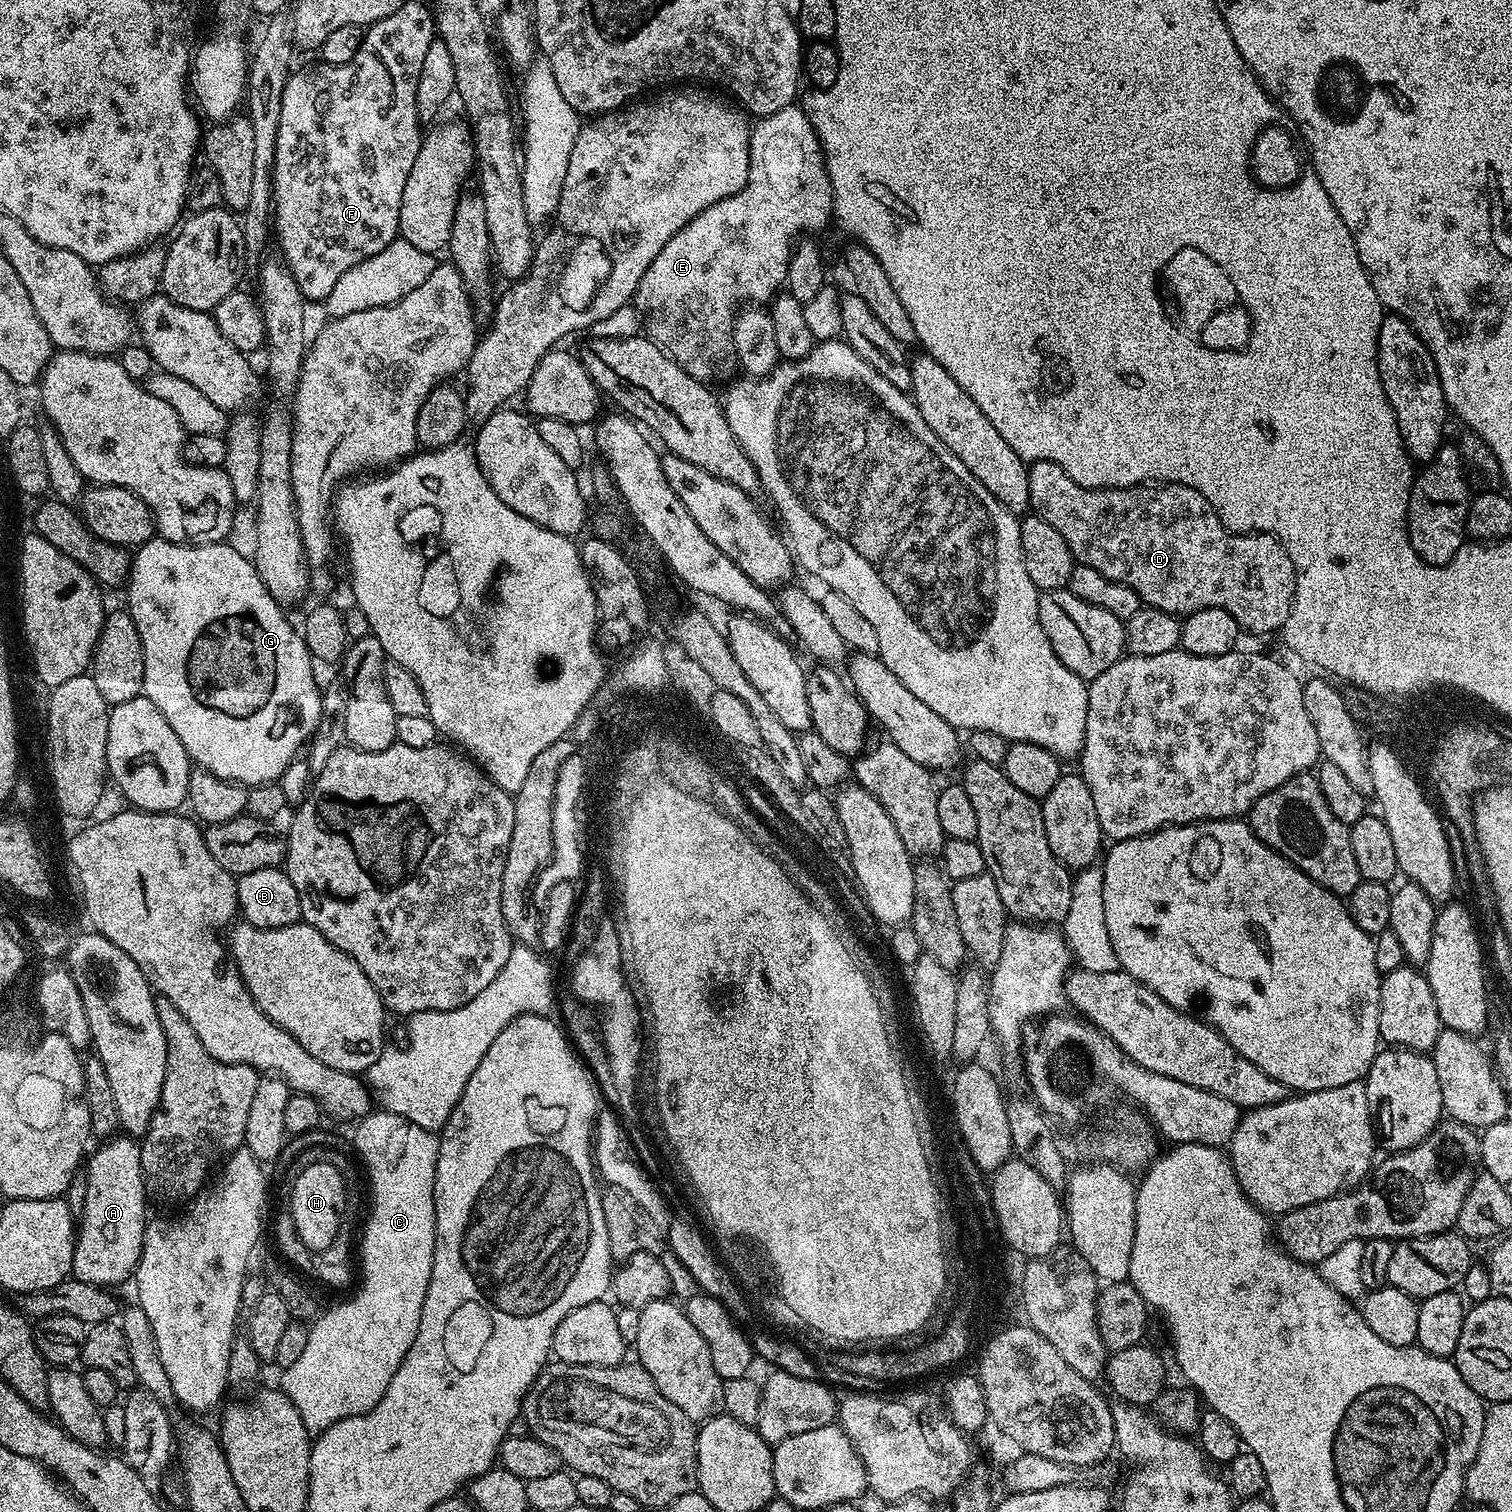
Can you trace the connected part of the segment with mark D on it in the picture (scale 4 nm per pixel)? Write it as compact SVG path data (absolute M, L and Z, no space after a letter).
M1033 460L1028 464L1028 481L1030 482L1030 498L1028 499L1031 511L1040 516L1062 538L1066 538L1066 546L1070 546L1072 559L1075 563L1094 566L1098 574L1110 578L1114 582L1120 582L1130 586L1134 594L1138 594L1141 605L1157 608L1163 612L1171 612L1177 618L1183 618L1190 612L1197 612L1203 608L1221 608L1226 610L1238 622L1238 626L1245 633L1248 632L1276 632L1279 633L1284 627L1286 618L1290 618L1292 609L1292 599L1296 593L1296 571L1294 562L1290 562L1290 554L1282 546L1282 542L1277 536L1272 536L1268 532L1230 532L1228 527L1220 521L1215 508L1198 490L1194 490L1185 484L1168 484L1167 486L1133 486L1131 488L1083 488L1078 482L1074 482L1054 462L1045 460Z

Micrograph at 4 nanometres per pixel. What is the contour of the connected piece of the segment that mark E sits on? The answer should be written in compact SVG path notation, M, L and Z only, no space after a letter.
M803 107L783 108L769 116L759 117L751 125L751 135L748 137L748 157L750 158L750 170L748 171L748 181L744 189L722 202L714 202L705 212L695 216L686 226L682 226L682 230L678 230L678 234L674 234L674 238L670 238L670 242L666 242L666 246L662 246L658 258L654 258L654 262L650 262L646 274L642 274L642 282L638 282L638 290L634 297L634 307L642 317L642 324L647 335L655 340L672 359L678 362L678 366L682 366L682 370L686 370L686 374L690 374L695 380L705 382L724 380L731 374L732 368L734 372L736 351L732 345L732 324L736 321L738 309L745 302L751 302L756 306L767 305L773 295L779 293L785 287L788 279L788 259L797 237L801 233L816 234L812 232L822 231L827 226L828 220L830 224L834 216L832 210L832 183L824 165L824 151L820 149L820 140L816 136L814 126L806 118Z

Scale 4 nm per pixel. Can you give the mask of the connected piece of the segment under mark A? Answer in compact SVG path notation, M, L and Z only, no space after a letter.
M120 1134L101 1144L104 1145L86 1160L86 1206L74 1236L76 1249L71 1275L88 1284L111 1286L122 1283L127 1276L129 1279L140 1265L146 1193L139 1143L127 1134Z

